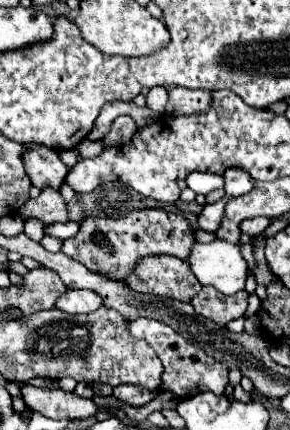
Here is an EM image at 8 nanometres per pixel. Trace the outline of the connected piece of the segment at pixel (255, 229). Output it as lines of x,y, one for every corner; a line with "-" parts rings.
252,217
252,219
246,219
244,225
242,225
242,233
248,233
248,235
256,237
256,235
260,235
270,223
272,223
270,217

